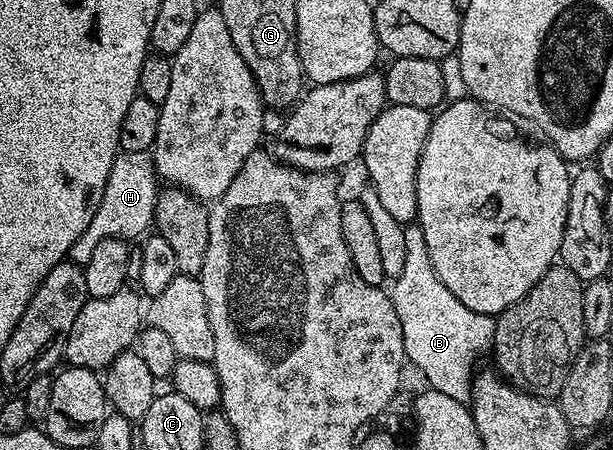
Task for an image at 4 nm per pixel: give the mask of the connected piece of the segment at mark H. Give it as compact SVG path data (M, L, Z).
M118 152L108 176L107 187L103 191L103 199L97 205L96 213L87 229L69 248L68 260L83 267L91 259L96 245L103 239L119 237L131 241L134 240L133 237L144 236L154 224L158 192L159 178L152 152Z

